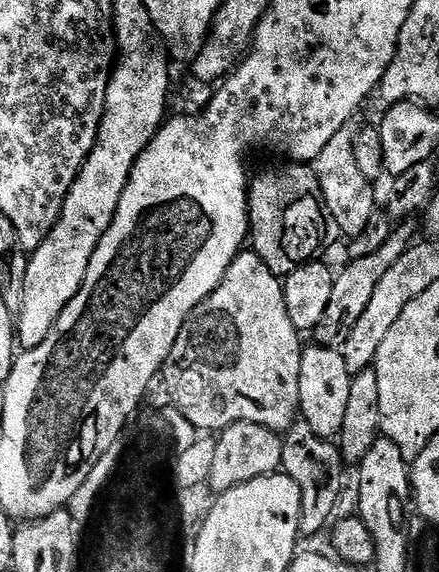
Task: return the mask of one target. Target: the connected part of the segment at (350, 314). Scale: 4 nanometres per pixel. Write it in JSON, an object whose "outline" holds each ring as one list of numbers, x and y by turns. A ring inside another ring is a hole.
{"outline":[[411,219,400,222,381,248,375,250,373,254,350,260,351,263,343,271,340,270,333,285,332,298,329,300,328,308,325,309,325,317,313,332,313,338,315,338,313,341,316,346,340,350,345,347,344,344,347,341,349,343,354,338,355,330,360,327,359,323,366,314,369,301,379,281,383,279,391,266,399,263,401,257,412,246,417,231,414,223,415,221]]}

